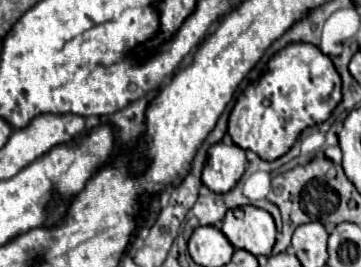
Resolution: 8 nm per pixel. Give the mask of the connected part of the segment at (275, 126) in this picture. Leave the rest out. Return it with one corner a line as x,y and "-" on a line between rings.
290,44
268,62
262,78
238,96
230,112
228,134
236,146
252,150
264,160
276,160
292,148
304,128
320,124
332,114
342,98
340,86
340,74
328,56
312,44

